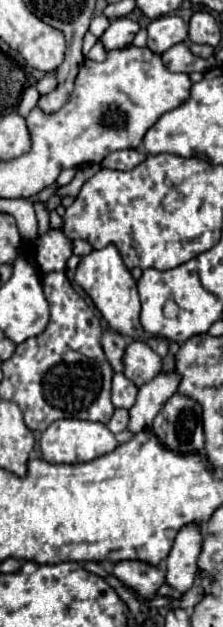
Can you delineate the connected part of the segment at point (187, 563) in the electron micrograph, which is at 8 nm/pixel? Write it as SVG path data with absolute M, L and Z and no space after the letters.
M185 526L177 538L175 544L167 556L165 564L165 582L179 590L179 592L187 592L197 576L197 556L201 552L201 530L199 526Z

